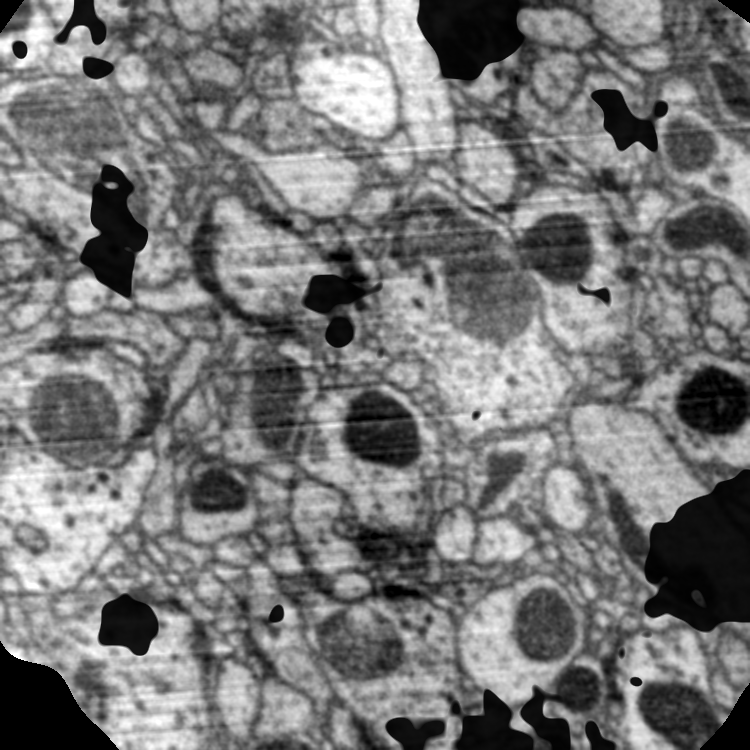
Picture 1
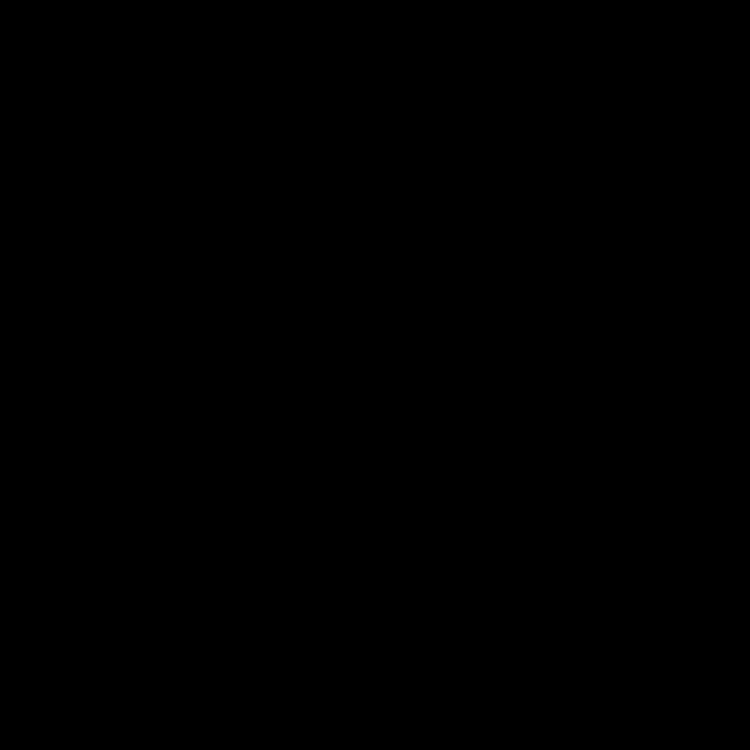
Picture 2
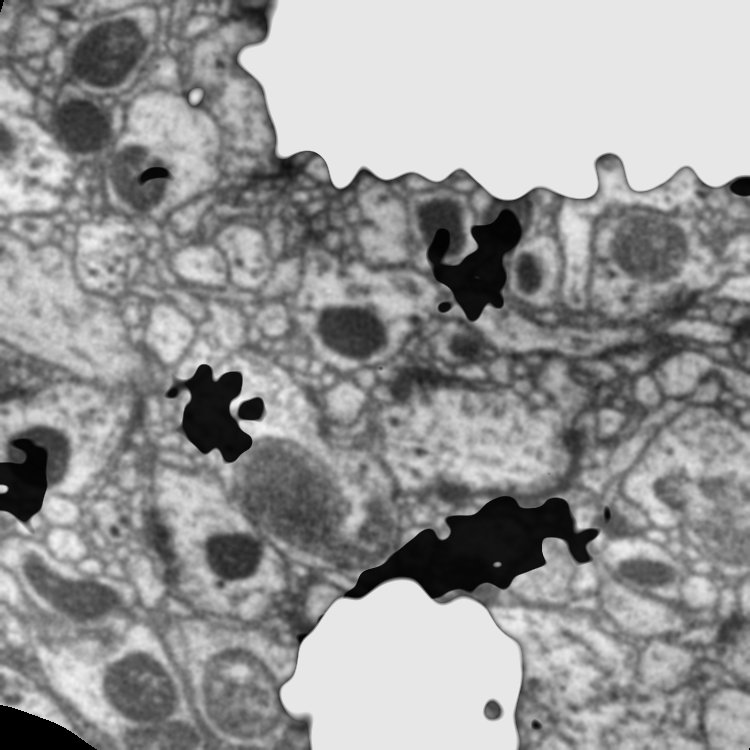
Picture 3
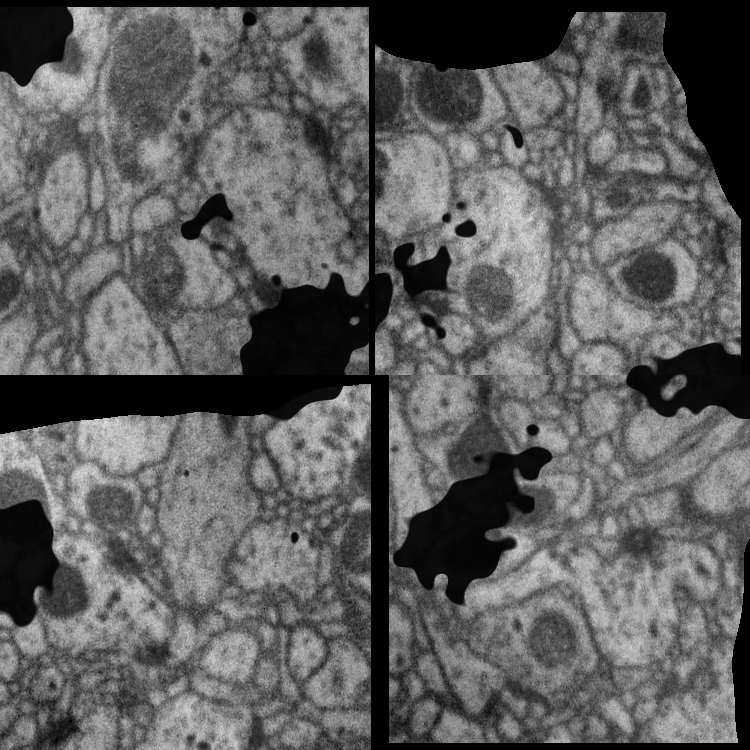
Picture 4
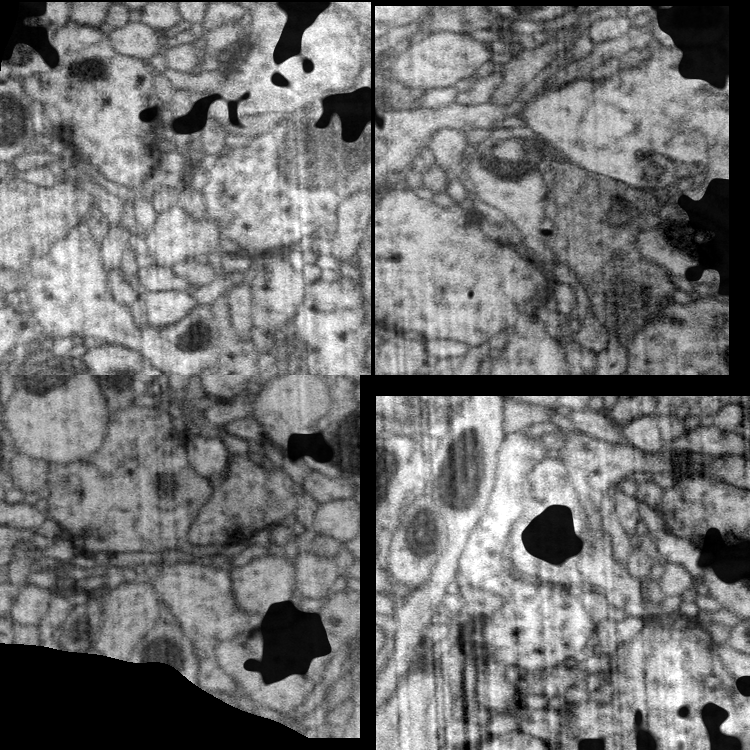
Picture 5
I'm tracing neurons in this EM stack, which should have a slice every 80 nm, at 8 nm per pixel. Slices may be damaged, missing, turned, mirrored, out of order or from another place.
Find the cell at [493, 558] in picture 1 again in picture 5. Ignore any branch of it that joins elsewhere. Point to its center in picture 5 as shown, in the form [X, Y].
[164, 309]

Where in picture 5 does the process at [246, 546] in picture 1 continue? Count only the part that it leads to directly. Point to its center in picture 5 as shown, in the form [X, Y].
[341, 521]

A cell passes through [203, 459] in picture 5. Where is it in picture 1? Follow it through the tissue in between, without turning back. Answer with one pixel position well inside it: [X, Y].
[350, 586]

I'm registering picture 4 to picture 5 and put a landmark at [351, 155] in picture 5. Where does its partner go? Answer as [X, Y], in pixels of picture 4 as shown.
[153, 95]

